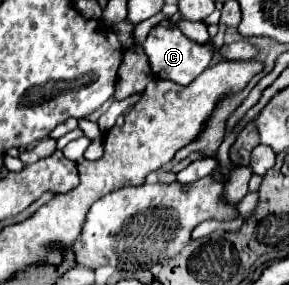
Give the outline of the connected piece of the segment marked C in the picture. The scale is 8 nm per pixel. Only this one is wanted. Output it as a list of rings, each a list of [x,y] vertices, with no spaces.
[[[155,26],[155,28],[149,30],[147,40],[143,42],[143,52],[147,54],[151,72],[157,78],[165,78],[165,80],[171,80],[175,84],[187,86],[201,72],[205,72],[209,68],[209,62],[211,62],[211,58],[215,54],[215,44],[213,44],[213,40],[207,40],[205,44],[199,44],[199,42],[187,38],[177,26],[171,26],[171,28]]]

